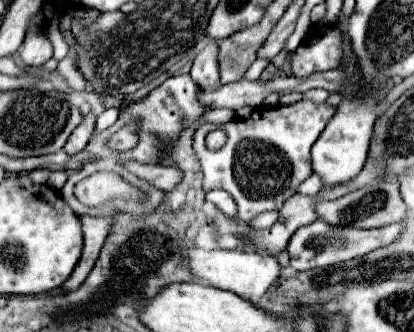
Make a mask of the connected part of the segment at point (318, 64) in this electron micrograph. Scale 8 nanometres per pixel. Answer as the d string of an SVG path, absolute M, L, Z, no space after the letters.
M325 28L313 44L301 44L291 54L291 72L295 78L307 78L315 72L333 70L343 64L343 32Z

